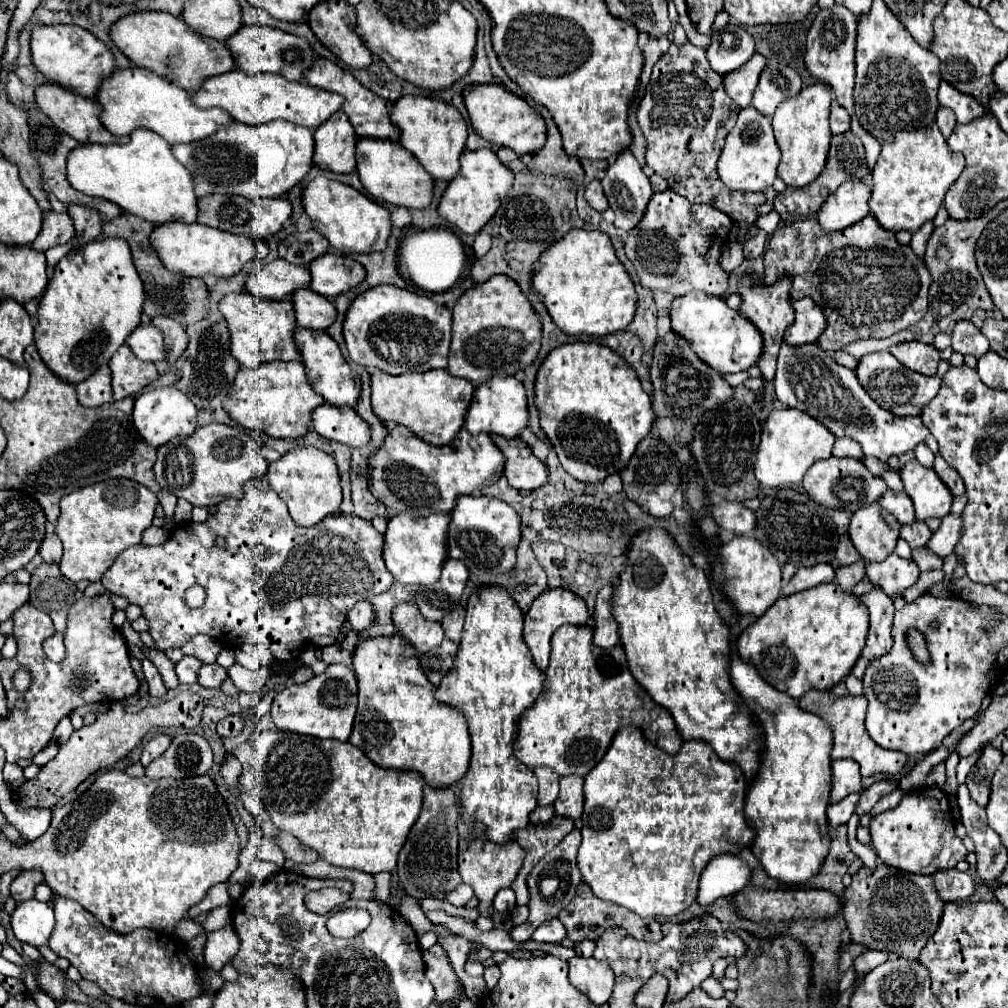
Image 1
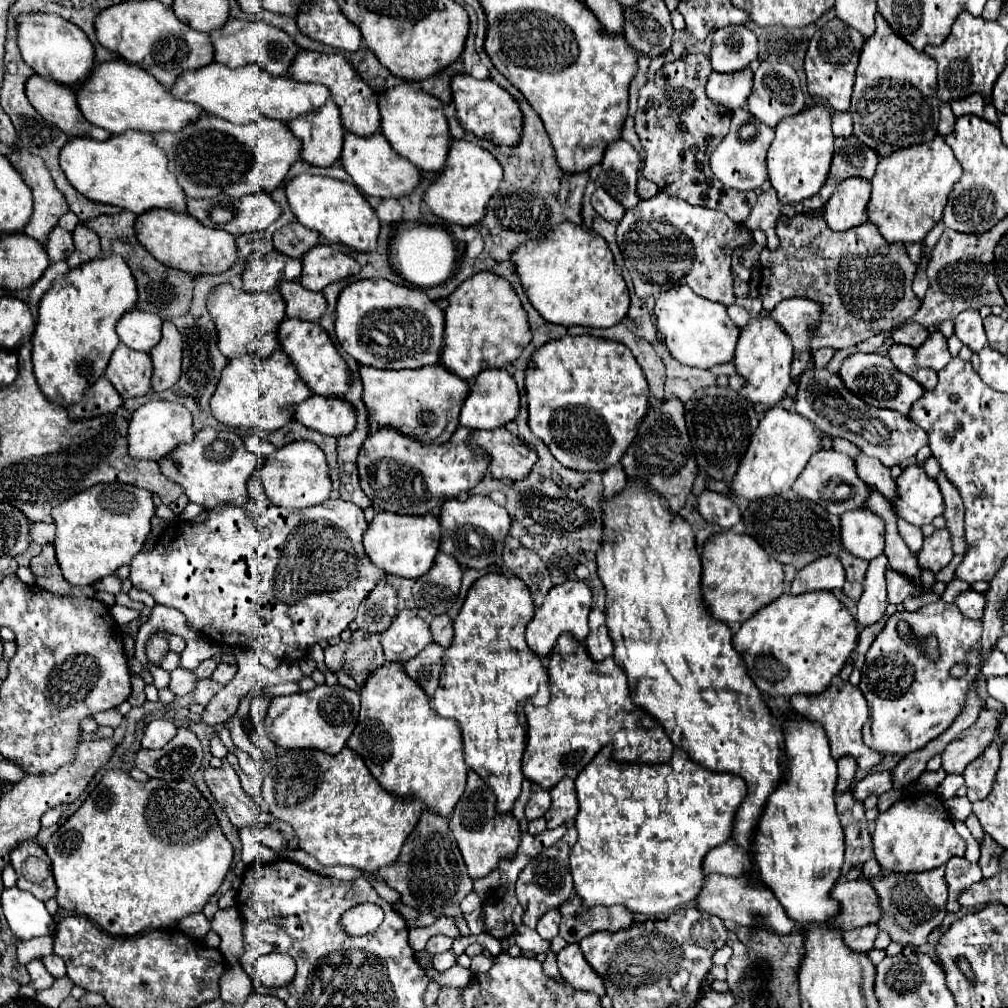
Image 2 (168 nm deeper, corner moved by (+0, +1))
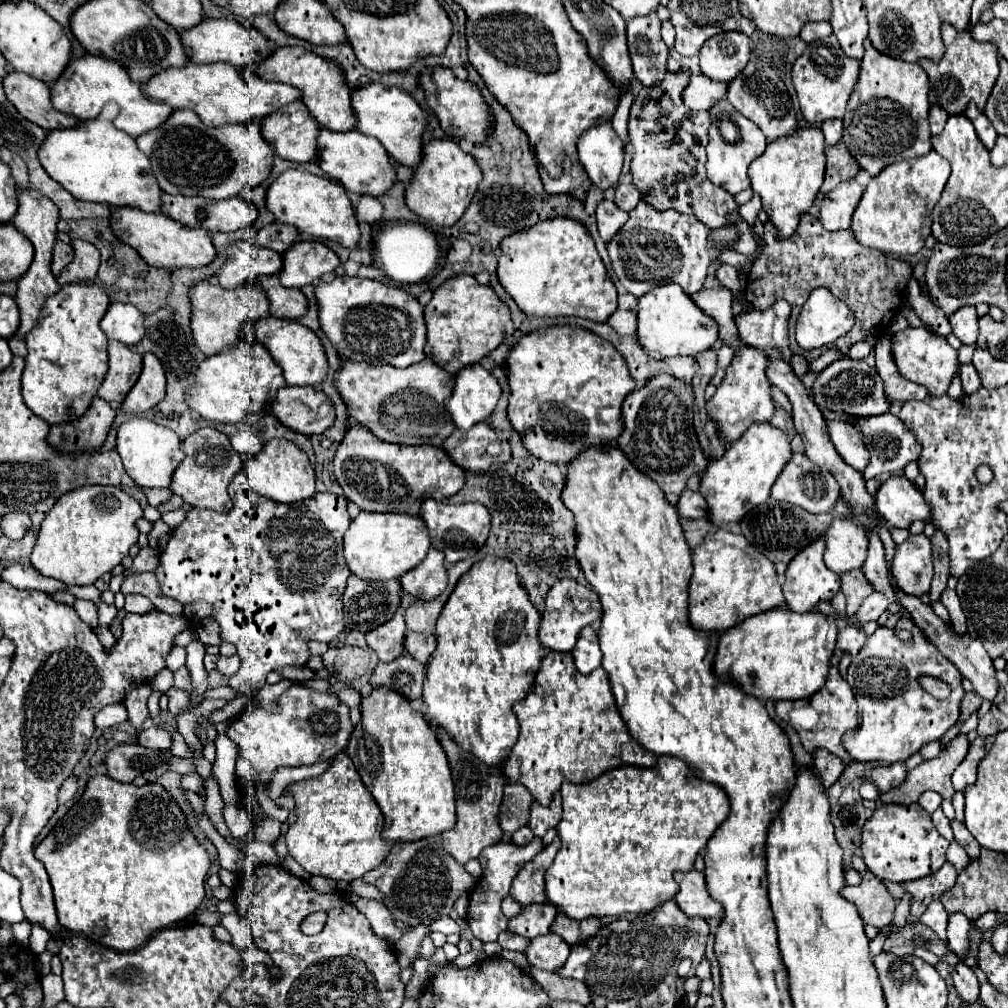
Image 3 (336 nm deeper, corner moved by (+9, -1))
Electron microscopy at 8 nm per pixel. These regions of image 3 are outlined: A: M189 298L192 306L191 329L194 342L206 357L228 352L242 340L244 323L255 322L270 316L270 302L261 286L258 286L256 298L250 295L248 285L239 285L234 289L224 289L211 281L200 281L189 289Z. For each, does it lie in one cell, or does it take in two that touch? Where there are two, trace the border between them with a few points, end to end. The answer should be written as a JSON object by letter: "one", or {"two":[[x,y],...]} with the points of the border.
{"A":"one"}

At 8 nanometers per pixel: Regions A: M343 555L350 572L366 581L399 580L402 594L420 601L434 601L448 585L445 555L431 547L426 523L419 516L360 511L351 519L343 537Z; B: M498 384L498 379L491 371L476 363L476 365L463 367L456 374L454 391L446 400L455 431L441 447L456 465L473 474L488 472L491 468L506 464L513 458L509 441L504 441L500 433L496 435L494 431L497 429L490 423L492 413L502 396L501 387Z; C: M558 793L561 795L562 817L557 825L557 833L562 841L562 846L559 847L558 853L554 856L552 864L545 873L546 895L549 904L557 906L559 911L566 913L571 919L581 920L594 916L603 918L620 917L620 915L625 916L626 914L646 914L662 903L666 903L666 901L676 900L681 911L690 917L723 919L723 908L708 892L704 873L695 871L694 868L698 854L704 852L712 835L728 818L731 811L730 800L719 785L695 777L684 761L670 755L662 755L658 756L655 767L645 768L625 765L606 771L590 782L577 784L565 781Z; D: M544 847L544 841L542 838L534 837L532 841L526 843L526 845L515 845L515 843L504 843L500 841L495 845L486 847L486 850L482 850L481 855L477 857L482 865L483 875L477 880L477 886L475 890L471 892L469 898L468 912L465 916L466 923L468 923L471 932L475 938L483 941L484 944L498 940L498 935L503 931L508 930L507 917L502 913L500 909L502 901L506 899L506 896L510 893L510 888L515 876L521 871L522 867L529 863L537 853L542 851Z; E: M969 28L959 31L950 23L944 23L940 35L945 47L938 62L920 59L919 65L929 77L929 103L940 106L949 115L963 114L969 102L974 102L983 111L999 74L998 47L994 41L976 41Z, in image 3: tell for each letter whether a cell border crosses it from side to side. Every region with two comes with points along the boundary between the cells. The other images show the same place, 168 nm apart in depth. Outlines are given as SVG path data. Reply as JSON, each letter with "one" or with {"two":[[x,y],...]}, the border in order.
{"A":{"two":[[431,547],[422,560],[411,570],[408,570],[399,580]]},"B":{"two":[[489,421],[477,422],[469,429],[455,428]]},"C":{"two":[[694,870],[677,871],[673,875],[678,885],[675,899]]},"D":"one","E":"one"}

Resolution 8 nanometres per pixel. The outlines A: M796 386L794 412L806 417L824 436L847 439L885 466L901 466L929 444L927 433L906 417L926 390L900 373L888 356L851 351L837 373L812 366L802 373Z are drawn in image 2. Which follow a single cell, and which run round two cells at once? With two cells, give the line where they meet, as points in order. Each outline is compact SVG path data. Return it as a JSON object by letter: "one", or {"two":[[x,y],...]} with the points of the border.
{"A":{"two":[[837,373],[846,388],[869,404],[880,408],[889,408],[905,416]]}}

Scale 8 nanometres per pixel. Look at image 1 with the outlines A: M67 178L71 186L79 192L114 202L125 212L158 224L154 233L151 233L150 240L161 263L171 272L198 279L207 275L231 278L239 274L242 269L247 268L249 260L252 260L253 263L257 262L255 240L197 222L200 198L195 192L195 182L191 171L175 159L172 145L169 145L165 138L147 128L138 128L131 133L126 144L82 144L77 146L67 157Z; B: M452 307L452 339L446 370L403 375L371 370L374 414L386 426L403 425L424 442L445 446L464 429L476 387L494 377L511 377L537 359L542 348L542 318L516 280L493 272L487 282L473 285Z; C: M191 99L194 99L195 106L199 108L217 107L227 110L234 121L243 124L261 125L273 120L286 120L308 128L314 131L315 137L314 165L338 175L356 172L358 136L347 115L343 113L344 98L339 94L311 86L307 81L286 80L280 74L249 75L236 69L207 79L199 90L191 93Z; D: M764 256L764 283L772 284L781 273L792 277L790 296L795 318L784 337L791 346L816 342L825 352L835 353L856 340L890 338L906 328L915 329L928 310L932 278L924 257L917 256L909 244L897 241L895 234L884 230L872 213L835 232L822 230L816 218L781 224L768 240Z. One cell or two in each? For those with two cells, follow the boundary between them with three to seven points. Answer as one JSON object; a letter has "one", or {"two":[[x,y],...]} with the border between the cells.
{"A":{"two":[[196,222],[172,220],[158,225]]},"B":{"two":[[445,370],[455,376],[466,378],[475,387]]},"C":{"two":[[341,109],[338,109],[313,130]]},"D":{"two":[[792,299],[808,296],[822,310],[827,324],[818,336],[817,342]]}}

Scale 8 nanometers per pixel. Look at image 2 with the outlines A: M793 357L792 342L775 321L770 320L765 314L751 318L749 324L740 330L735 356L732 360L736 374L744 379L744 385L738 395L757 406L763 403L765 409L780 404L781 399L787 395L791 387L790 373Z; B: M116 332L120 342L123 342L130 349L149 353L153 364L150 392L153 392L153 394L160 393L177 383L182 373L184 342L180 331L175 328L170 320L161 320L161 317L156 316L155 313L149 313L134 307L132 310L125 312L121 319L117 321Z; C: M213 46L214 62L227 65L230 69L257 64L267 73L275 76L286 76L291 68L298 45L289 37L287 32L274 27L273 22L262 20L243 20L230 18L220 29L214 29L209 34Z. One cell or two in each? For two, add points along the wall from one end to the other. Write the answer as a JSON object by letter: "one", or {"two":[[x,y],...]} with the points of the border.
{"A":"one","B":{"two":[[163,320],[160,339],[150,349],[149,353]]},"C":"one"}

